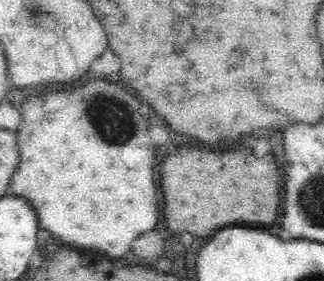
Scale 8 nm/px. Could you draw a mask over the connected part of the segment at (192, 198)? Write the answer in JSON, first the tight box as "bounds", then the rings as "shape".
{"bounds":[161,147,279,237],"shape":[[[181,147],[175,155],[161,163],[163,187],[163,217],[171,233],[189,231],[195,237],[209,237],[213,231],[235,223],[273,225],[279,217],[279,169],[275,169],[273,155],[257,159],[249,149],[211,151]]]}

